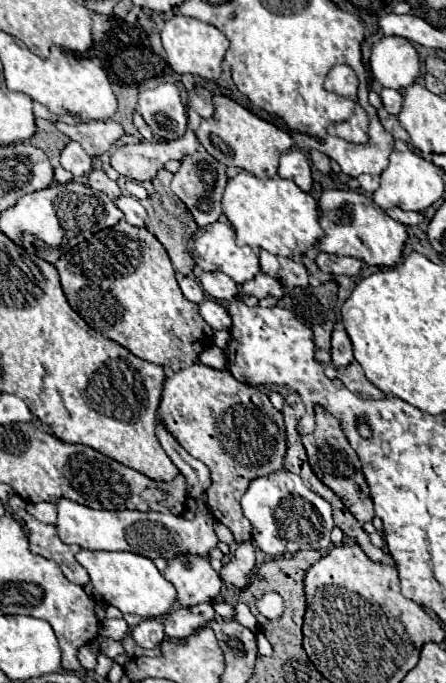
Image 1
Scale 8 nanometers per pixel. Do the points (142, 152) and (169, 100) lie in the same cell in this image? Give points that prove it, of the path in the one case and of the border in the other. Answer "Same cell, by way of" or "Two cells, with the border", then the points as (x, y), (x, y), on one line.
Two cells, with the border (155, 139), (170, 141), (177, 140), (183, 137), (183, 135), (186, 133), (186, 128), (188, 127), (188, 115), (186, 105)

